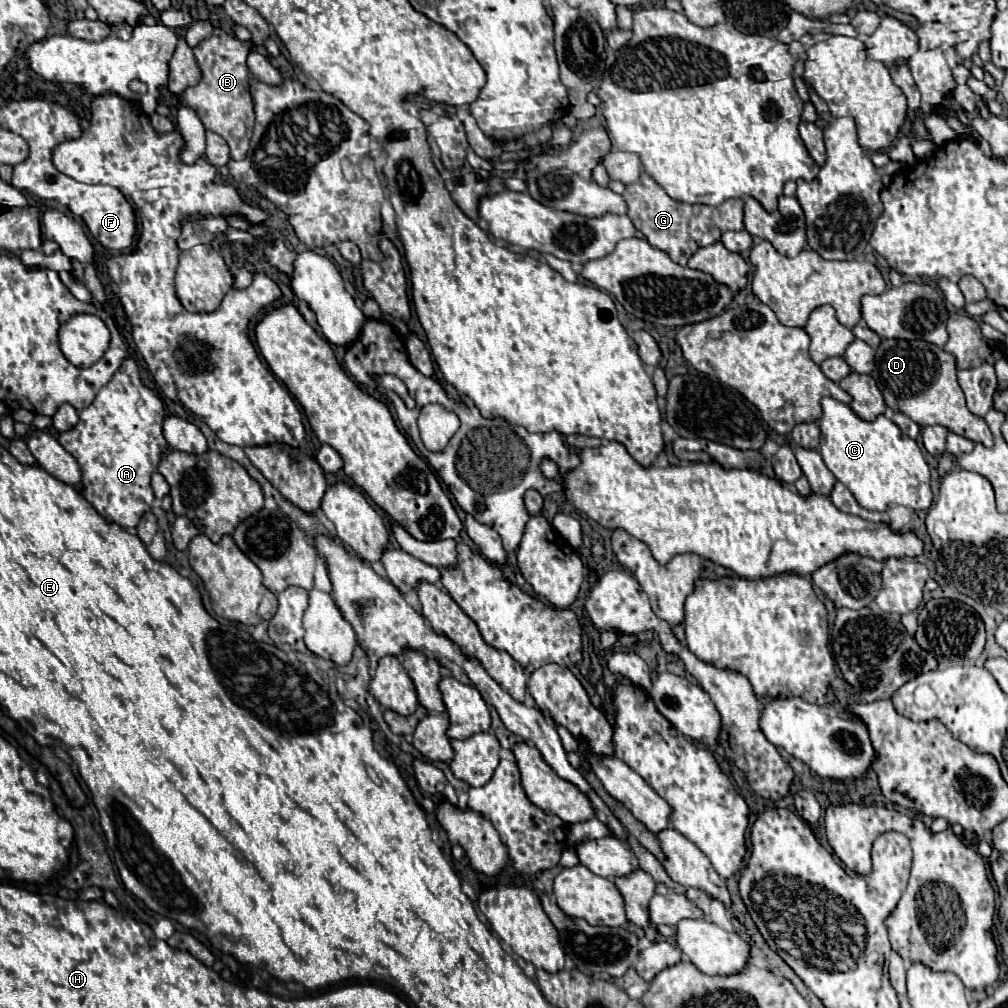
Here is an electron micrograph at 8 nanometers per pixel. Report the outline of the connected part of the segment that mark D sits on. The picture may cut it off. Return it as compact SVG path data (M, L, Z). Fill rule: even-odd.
M882 340L882 344L876 348L876 368L872 378L884 394L886 406L904 412L922 428L942 424L954 434L992 448L992 432L984 418L968 410L956 372L956 358L940 346L928 344L924 340Z

